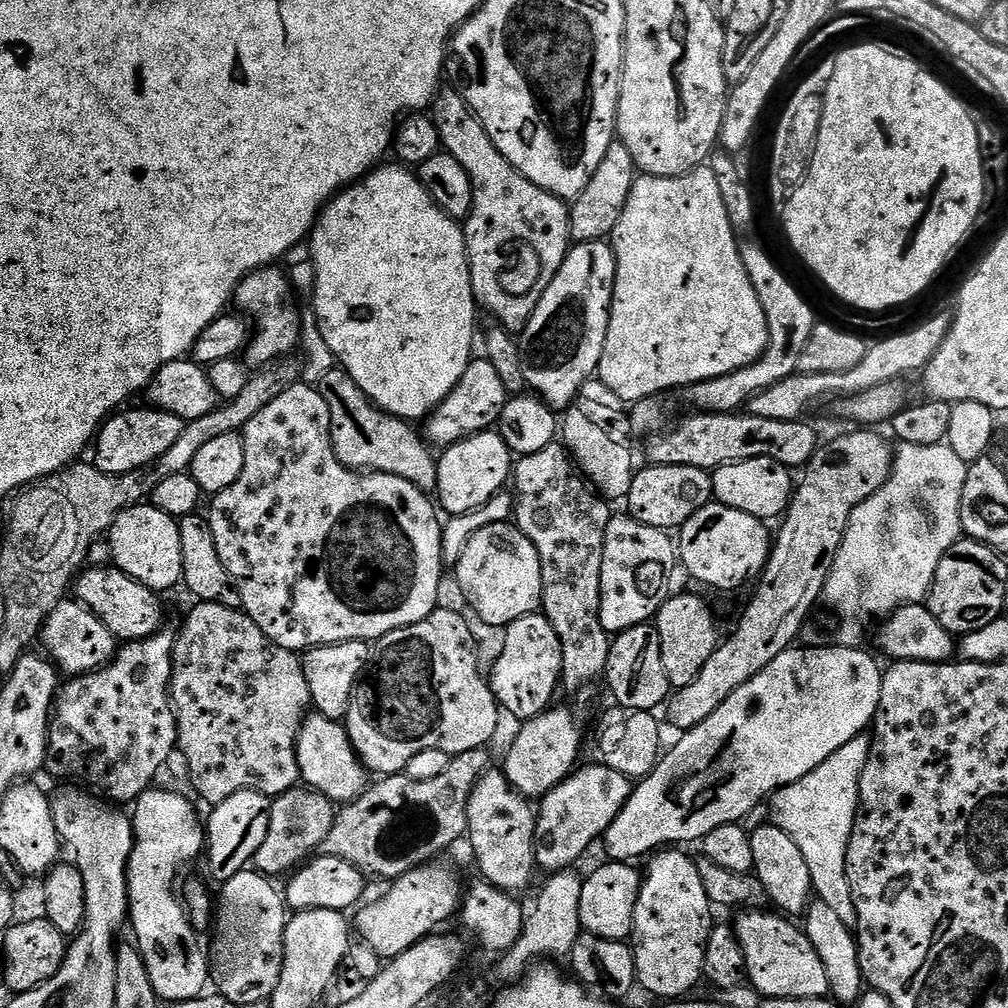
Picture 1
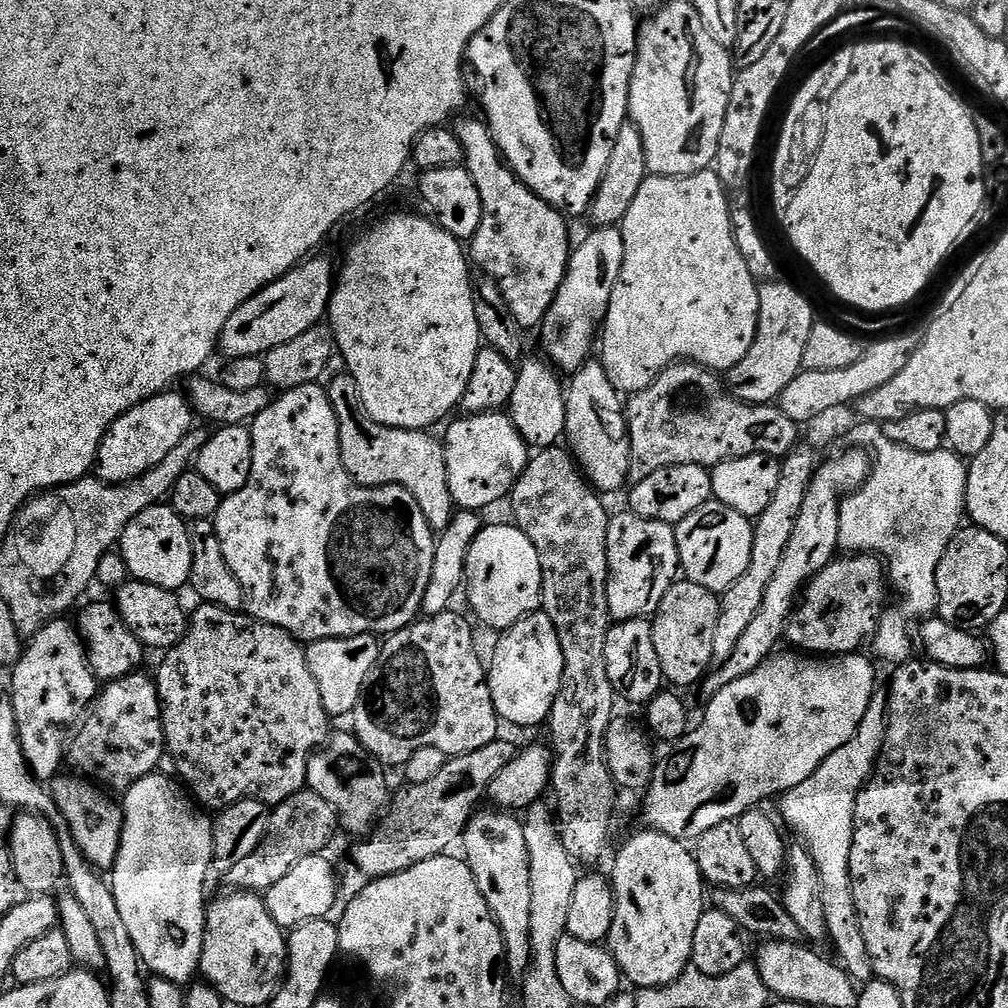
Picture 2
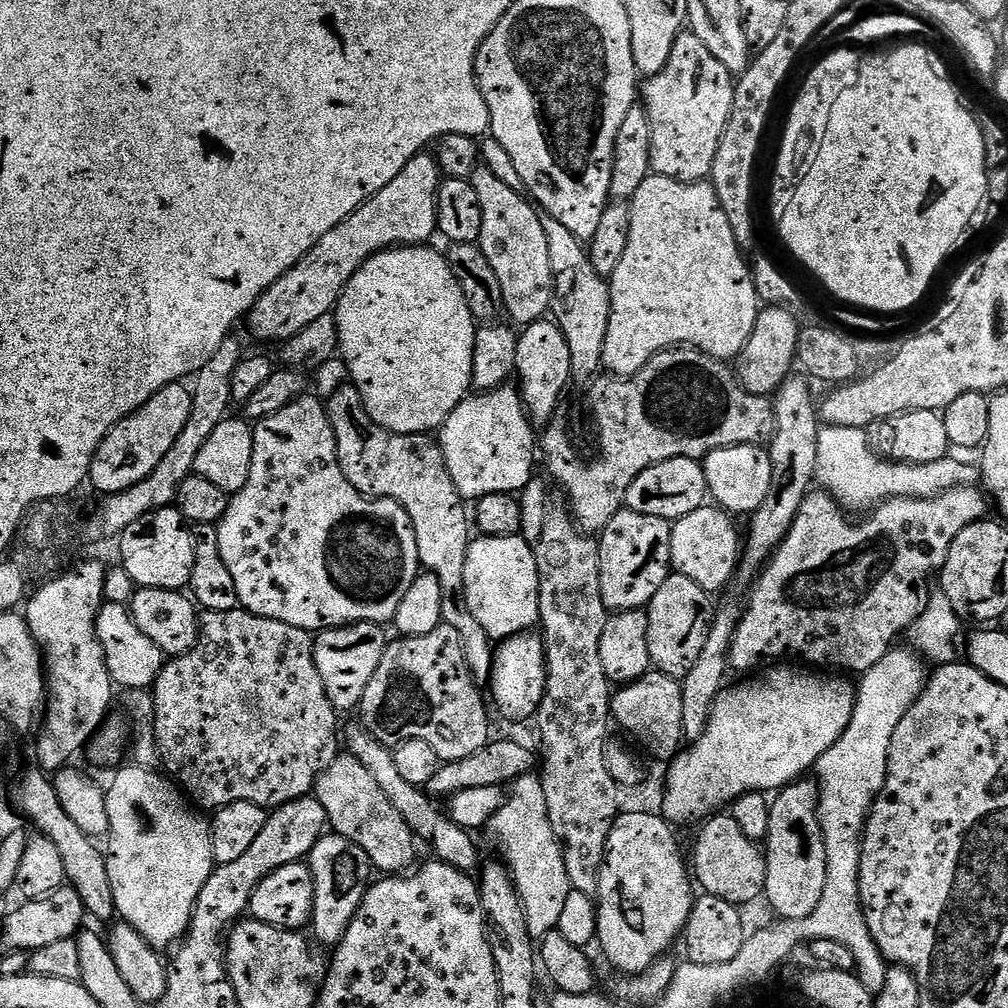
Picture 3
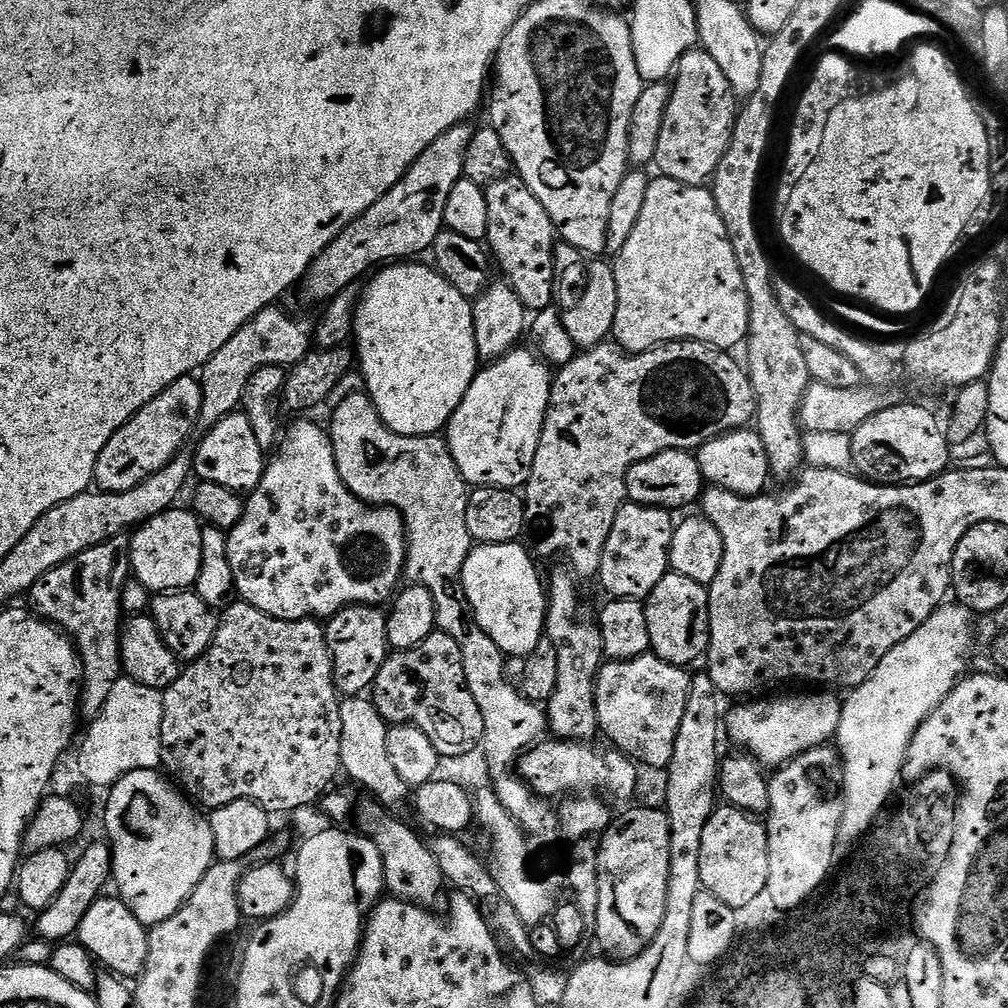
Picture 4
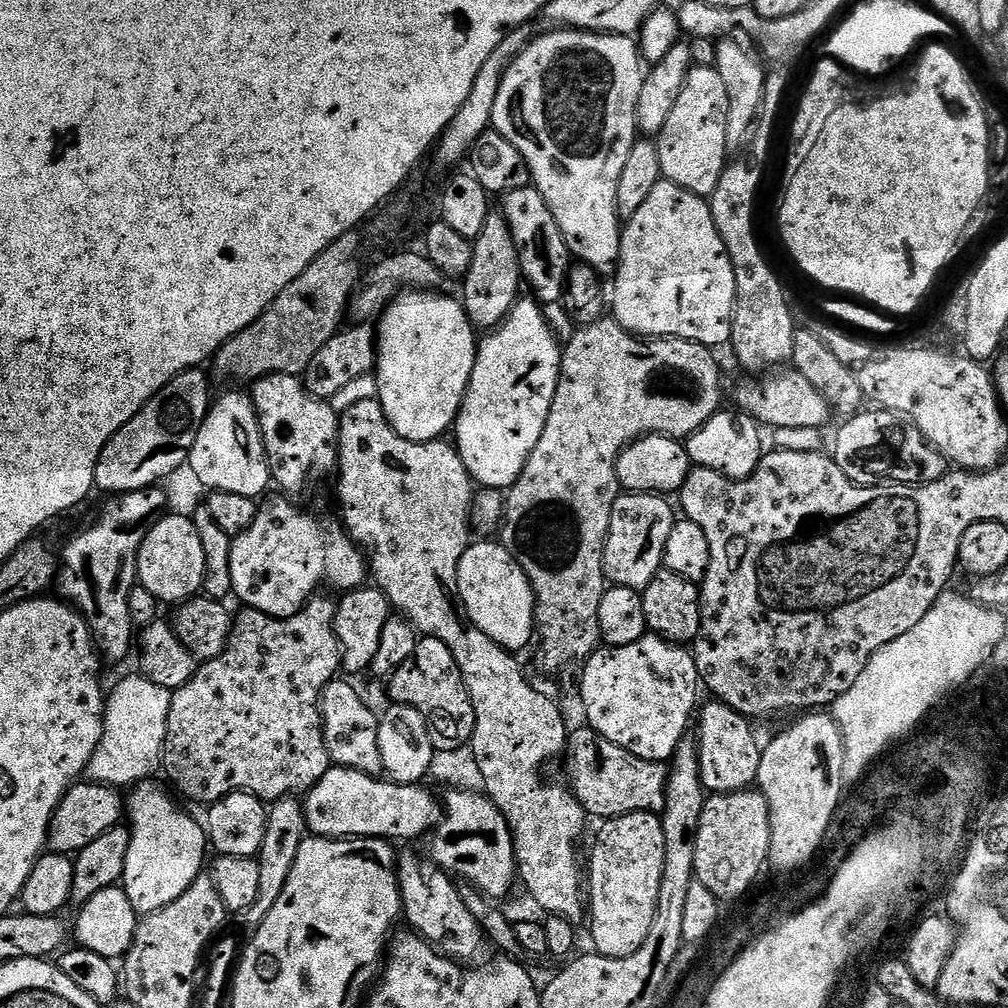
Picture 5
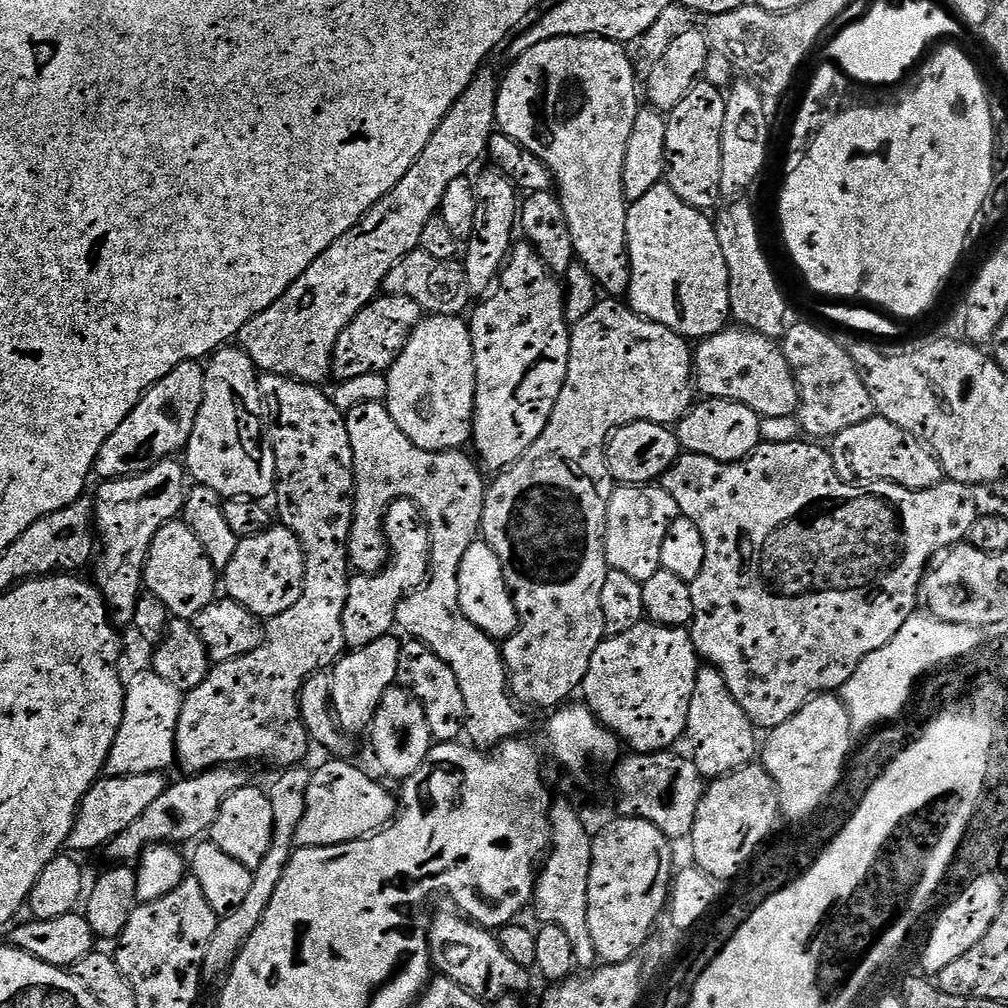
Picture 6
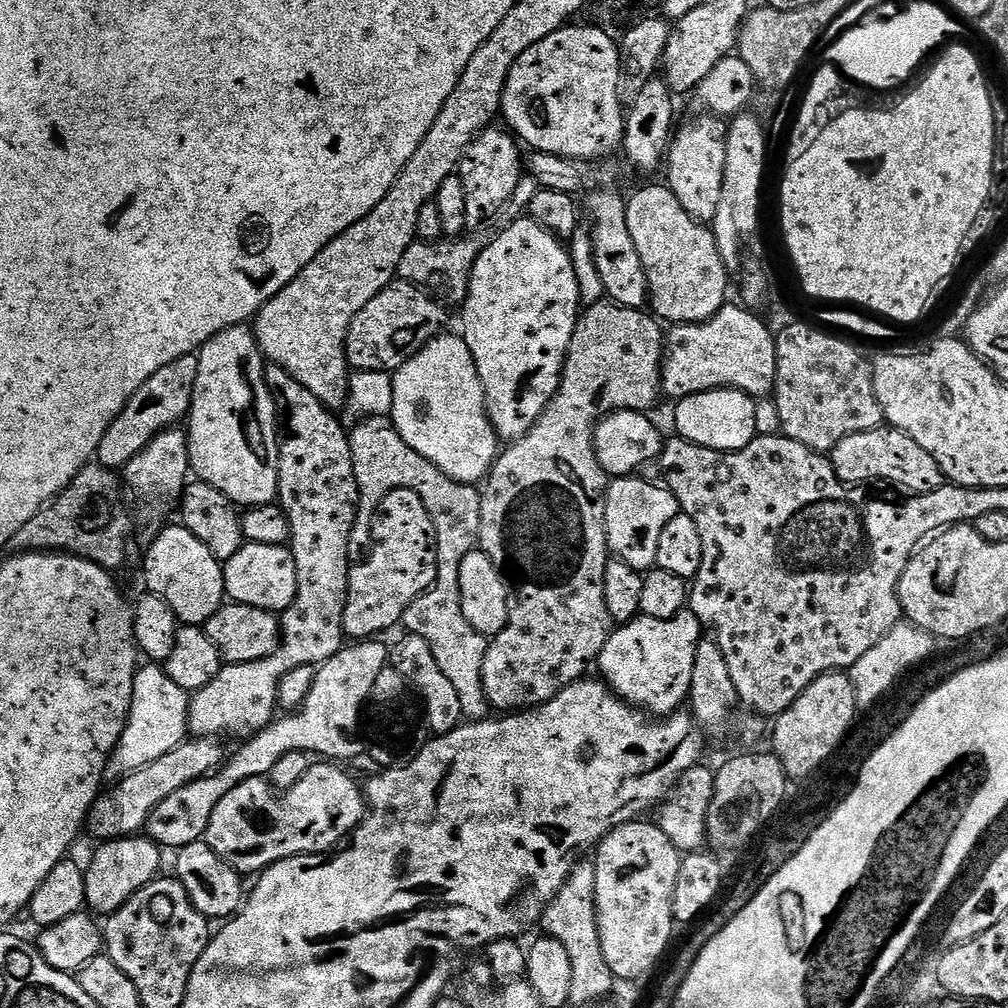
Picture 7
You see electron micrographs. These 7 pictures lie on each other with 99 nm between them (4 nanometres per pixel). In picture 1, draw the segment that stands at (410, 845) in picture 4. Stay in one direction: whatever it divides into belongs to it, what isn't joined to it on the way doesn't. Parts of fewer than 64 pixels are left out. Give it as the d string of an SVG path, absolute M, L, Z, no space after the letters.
M319 714L305 716L304 724L298 734L296 753L298 754L301 781L313 792L322 793L327 800L333 801L337 805L343 806L350 800L357 800L364 793L365 788L369 787L370 773L352 748L347 727L339 720L331 720Z

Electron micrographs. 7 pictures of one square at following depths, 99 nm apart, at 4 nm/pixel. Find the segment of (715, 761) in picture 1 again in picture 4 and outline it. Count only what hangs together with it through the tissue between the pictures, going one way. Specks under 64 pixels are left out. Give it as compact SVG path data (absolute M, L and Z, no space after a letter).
M800 690L797 696L776 696L773 700L753 699L751 702L737 703L740 705L729 716L727 713L726 736L741 744L744 747L741 749L747 750L764 766L779 766L799 752L827 745L840 725L841 697L828 690L813 691L816 692L813 696L807 696L804 692L807 691Z

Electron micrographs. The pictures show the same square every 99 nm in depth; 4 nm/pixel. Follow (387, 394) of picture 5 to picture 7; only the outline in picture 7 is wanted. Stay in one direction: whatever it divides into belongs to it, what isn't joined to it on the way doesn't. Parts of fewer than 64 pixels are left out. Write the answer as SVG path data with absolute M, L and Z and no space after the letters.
M448 335L435 336L422 351L414 354L414 358L410 358L398 371L391 373L394 398L390 419L406 446L418 450L422 458L434 462L434 466L438 466L438 470L442 470L452 480L476 486L488 479L498 455L498 437L488 417L482 378L478 378L470 346L466 346L463 335Z

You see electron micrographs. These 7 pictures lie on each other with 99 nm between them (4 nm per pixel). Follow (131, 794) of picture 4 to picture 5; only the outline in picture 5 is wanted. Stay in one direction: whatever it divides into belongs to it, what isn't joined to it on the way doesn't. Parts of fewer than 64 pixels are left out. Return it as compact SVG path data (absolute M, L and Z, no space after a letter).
M152 778L141 780L131 789L132 797L129 795L126 800L126 816L127 819L132 819L132 824L130 823L130 846L124 853L122 887L138 914L157 912L177 900L205 871L204 851L209 851L210 848L205 825L201 821L199 824L194 817L187 816L168 797L169 789L163 783L160 785L156 782Z

